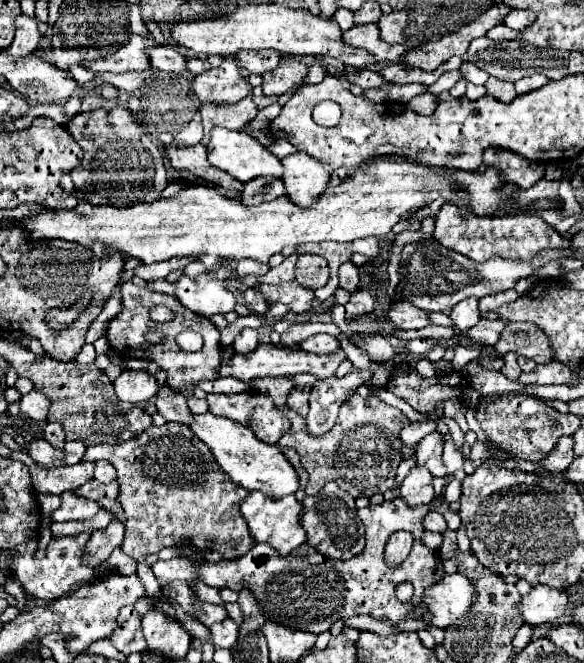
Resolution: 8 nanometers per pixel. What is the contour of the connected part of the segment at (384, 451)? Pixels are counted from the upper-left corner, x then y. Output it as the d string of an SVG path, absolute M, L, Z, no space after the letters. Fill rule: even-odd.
M356 395L352 403L340 407L336 425L320 439L308 433L305 418L291 409L287 409L285 415L291 426L288 433L280 437L278 447L298 451L302 467L310 475L306 495L316 495L326 485L326 481L338 483L354 497L372 497L374 493L384 493L396 485L394 477L402 461L402 443L398 439L398 431L410 423L400 409L386 405L374 395L368 395L368 399Z

